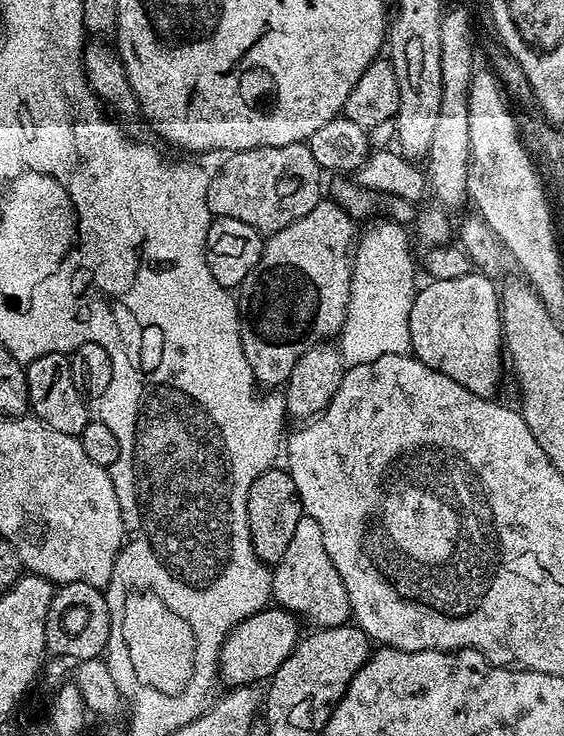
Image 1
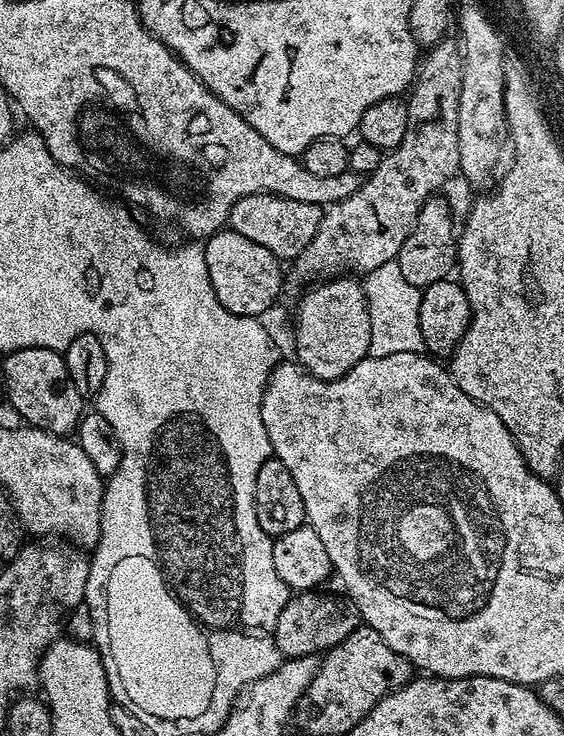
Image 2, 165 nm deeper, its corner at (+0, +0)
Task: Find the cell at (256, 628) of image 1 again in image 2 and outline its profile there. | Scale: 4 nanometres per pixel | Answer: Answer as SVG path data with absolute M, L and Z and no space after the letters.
M309 590L289 595L282 614L278 614L278 622L276 623L276 648L280 651L281 657L295 658L323 654L334 645L340 644L356 628L361 627L360 611L353 600L341 598L340 601L336 601L334 597L323 596L322 593L323 591L320 590Z

